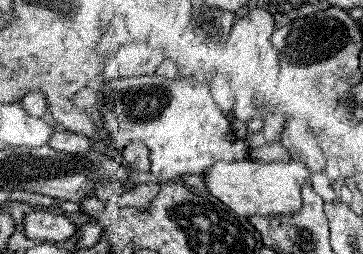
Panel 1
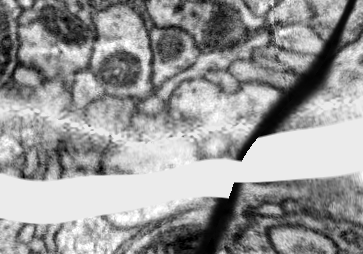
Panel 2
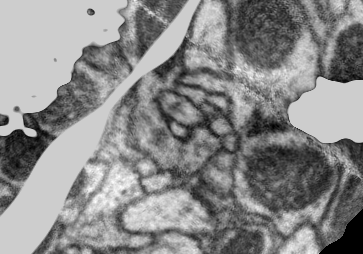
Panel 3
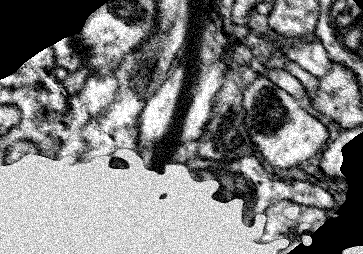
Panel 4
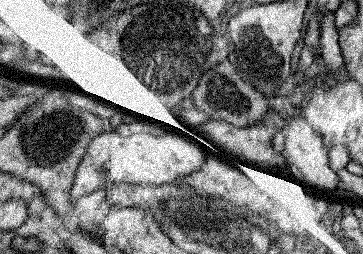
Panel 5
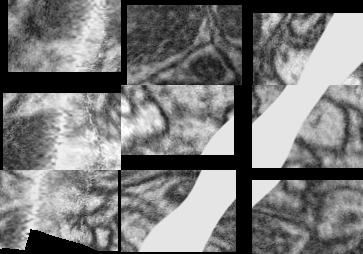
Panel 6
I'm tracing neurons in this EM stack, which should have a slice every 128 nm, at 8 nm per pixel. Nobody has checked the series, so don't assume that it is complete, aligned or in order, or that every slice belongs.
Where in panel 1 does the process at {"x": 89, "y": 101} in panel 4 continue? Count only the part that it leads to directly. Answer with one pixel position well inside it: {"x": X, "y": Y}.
{"x": 141, "y": 197}

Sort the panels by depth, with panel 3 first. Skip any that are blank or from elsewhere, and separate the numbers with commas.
3, 6, 5, 4, 2, 1

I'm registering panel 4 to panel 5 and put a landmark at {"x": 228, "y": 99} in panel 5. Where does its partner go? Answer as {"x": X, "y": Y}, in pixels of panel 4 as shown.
{"x": 221, "y": 122}

